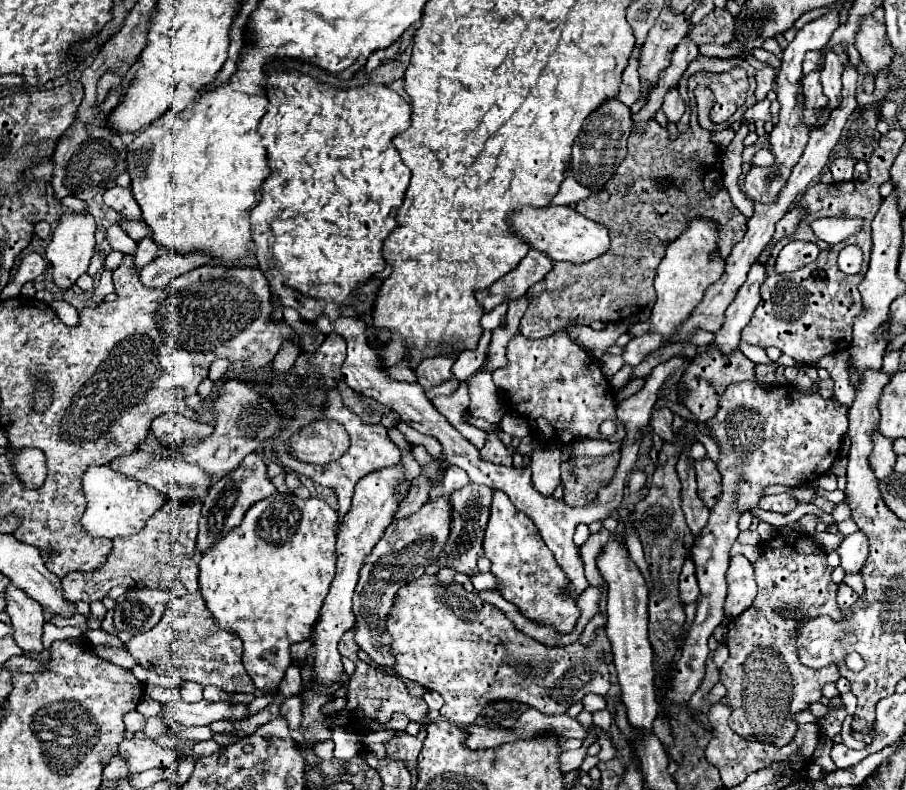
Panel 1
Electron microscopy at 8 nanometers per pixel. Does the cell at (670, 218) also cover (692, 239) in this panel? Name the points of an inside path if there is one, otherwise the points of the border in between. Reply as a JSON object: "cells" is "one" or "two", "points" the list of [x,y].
{"cells":"two","points":[[660,263],[665,255],[666,247],[682,233],[685,233],[689,222],[695,218],[706,218],[716,224],[717,247],[715,254],[725,260]]}

